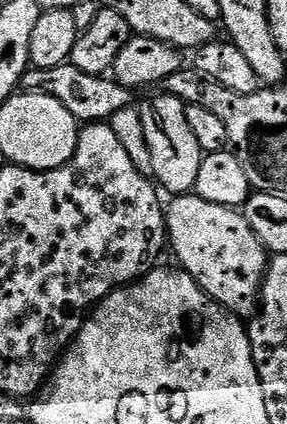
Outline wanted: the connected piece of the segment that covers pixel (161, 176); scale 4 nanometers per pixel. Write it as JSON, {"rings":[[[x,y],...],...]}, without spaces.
{"rings":[[[164,91],[158,93],[158,97],[139,105],[143,135],[147,135],[147,151],[151,151],[152,176],[169,195],[189,195],[196,190],[203,154],[199,143],[195,143],[195,135],[191,135],[191,127],[187,127],[185,102]]]}

